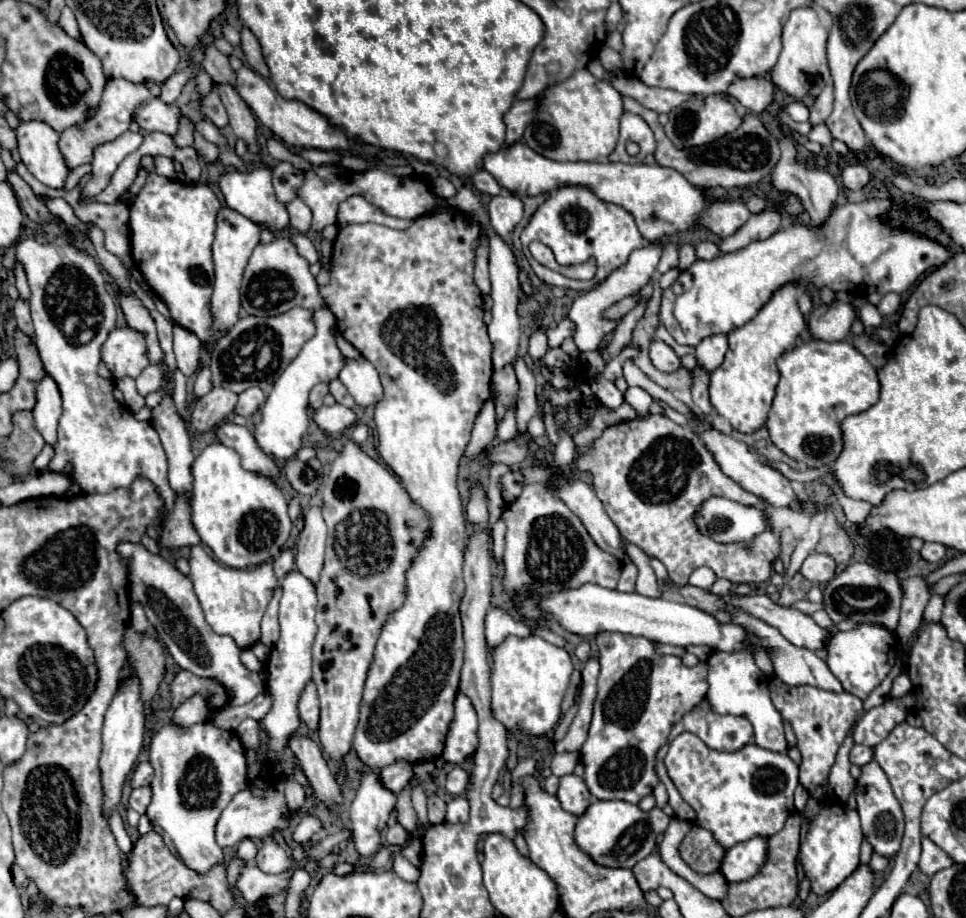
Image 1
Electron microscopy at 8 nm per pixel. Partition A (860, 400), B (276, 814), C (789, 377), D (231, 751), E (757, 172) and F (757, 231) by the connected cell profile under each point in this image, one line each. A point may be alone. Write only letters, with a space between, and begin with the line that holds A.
A C
B
D
E
F

